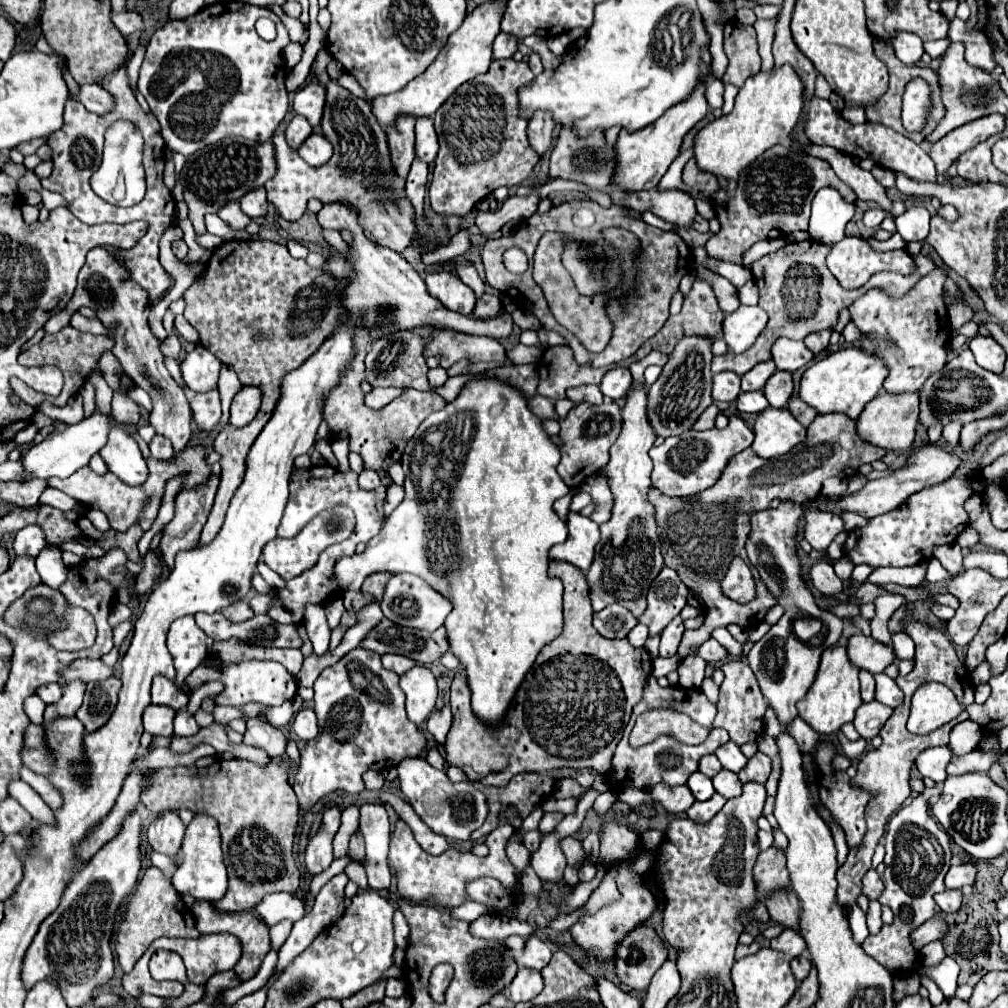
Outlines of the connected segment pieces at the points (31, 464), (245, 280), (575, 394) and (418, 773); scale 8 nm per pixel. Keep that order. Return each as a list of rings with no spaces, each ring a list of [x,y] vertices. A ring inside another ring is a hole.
[[[93,412],[93,416],[81,420],[79,424],[73,424],[73,426],[65,426],[65,428],[57,428],[55,432],[51,432],[41,444],[35,444],[31,446],[25,456],[21,458],[21,464],[23,464],[23,476],[19,478],[19,482],[27,482],[31,478],[67,478],[71,476],[75,470],[83,468],[89,464],[91,456],[97,454],[105,442],[107,442],[107,434],[113,426],[121,426],[119,422],[115,422],[111,416],[103,416],[103,414],[97,414]]]
[[[231,240],[231,242],[225,242],[223,246],[219,246],[213,252],[213,256],[211,256],[211,260],[207,264],[205,278],[201,282],[195,282],[185,292],[185,296],[183,296],[185,302],[187,302],[185,318],[199,332],[201,344],[209,352],[213,352],[223,364],[231,366],[237,372],[237,376],[239,376],[239,380],[243,384],[253,384],[253,386],[259,386],[263,390],[261,410],[257,412],[257,416],[255,416],[255,420],[251,424],[247,424],[243,428],[235,428],[235,426],[227,424],[217,434],[215,450],[223,456],[221,458],[223,474],[221,474],[221,484],[219,484],[217,496],[215,496],[213,510],[209,514],[207,524],[203,526],[199,544],[211,542],[215,538],[215,534],[219,532],[221,524],[223,524],[227,506],[229,506],[235,490],[243,482],[247,452],[253,446],[259,432],[263,430],[263,426],[269,422],[269,418],[271,418],[271,414],[273,414],[273,410],[277,406],[277,398],[281,396],[281,380],[291,370],[299,368],[311,354],[315,354],[315,350],[319,350],[319,346],[343,322],[347,322],[349,312],[343,312],[343,308],[341,308],[343,286],[347,286],[347,280],[343,280],[343,282],[333,280],[331,274],[327,274],[327,270],[323,270],[323,268],[315,270],[305,260],[291,258],[291,254],[287,252],[285,246],[279,246],[279,244],[267,242],[267,240]]]
[[[585,384],[585,386],[577,386],[577,388],[569,388],[567,390],[567,398],[571,402],[589,402],[589,404],[601,404],[603,402],[603,394],[599,390],[599,386],[595,384]]]
[[[405,758],[397,766],[397,772],[399,772],[399,782],[401,782],[401,792],[407,796],[417,816],[435,834],[441,834],[451,840],[467,842],[471,840],[471,832],[483,826],[489,814],[489,806],[487,806],[487,796],[481,790],[477,790],[475,784],[471,782],[453,784],[443,770],[429,766],[429,762],[423,758]]]

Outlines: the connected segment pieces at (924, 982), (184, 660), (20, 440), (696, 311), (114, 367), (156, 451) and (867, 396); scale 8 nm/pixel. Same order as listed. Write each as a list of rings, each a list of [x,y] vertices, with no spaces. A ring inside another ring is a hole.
[[[921,975],[920,980],[921,985],[927,988],[929,991],[929,1001],[931,1004],[933,1006],[939,1005],[945,999],[945,997],[935,982],[925,975]]]
[[[183,616],[175,624],[171,624],[171,630],[167,634],[167,646],[177,670],[175,680],[183,690],[187,690],[187,696],[191,696],[195,690],[187,686],[185,678],[203,662],[203,658],[211,654],[213,640],[195,624],[193,616]]]
[[[29,424],[23,432],[19,432],[13,440],[19,444],[19,446],[27,446],[27,444],[31,444],[33,442],[33,438],[35,438],[35,434],[39,432],[39,428],[35,426],[35,424]]]
[[[697,278],[697,280],[693,282],[693,288],[689,290],[689,294],[685,296],[685,302],[683,302],[681,312],[679,312],[677,316],[669,316],[667,322],[665,322],[665,326],[663,326],[653,338],[649,338],[631,358],[621,360],[618,365],[629,366],[633,360],[639,360],[639,358],[647,356],[651,350],[659,350],[659,352],[671,354],[673,348],[675,348],[675,344],[677,344],[679,338],[683,338],[683,336],[693,336],[693,334],[695,334],[695,336],[707,336],[707,338],[715,340],[717,334],[721,332],[721,322],[723,322],[723,312],[721,312],[719,304],[717,304],[717,298],[715,298],[715,294],[713,294],[711,284],[709,284],[707,280]]]
[[[107,351],[101,355],[98,367],[113,391],[126,393],[126,391],[120,388],[120,376],[118,373],[122,370],[121,365],[111,351]]]
[[[161,434],[153,436],[153,440],[149,442],[149,450],[151,450],[151,456],[159,458],[159,460],[171,460],[171,456],[173,456],[171,440],[163,438]]]
[[[849,346],[809,366],[801,378],[799,396],[803,402],[813,406],[819,414],[843,412],[849,418],[857,420],[865,404],[881,392],[885,378],[887,378],[887,366],[879,356],[863,352],[863,348],[857,346]]]

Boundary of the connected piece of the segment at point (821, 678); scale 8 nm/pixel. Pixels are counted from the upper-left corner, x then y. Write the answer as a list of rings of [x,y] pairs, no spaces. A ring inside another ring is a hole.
[[[831,646],[821,656],[821,666],[817,672],[817,678],[813,686],[809,688],[807,696],[797,702],[799,716],[819,734],[835,734],[843,724],[853,722],[855,710],[859,704],[863,704],[859,694],[859,668],[851,664],[847,658],[847,650],[843,646]]]

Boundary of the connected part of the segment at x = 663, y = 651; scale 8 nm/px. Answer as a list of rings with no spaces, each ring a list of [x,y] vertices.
[[[677,616],[675,620],[671,620],[671,624],[665,626],[663,630],[663,636],[661,636],[661,644],[659,644],[659,656],[675,656],[677,654],[677,648],[679,648],[679,642],[681,642],[681,636],[685,632],[685,626],[683,626],[683,618]]]

